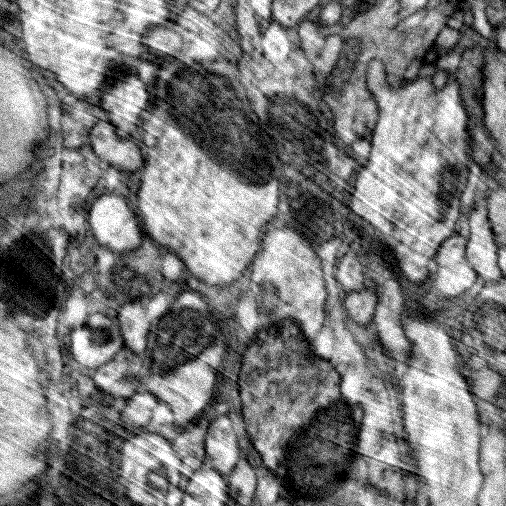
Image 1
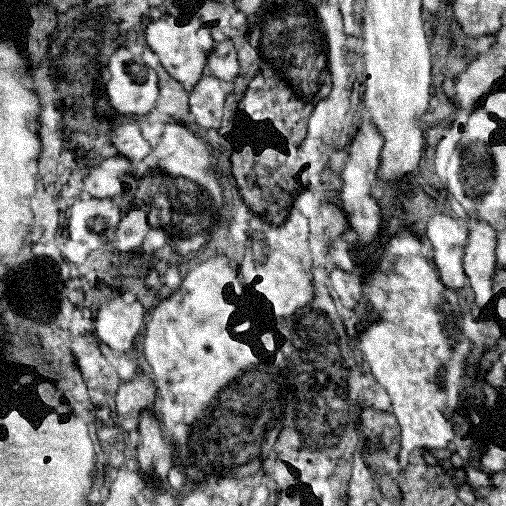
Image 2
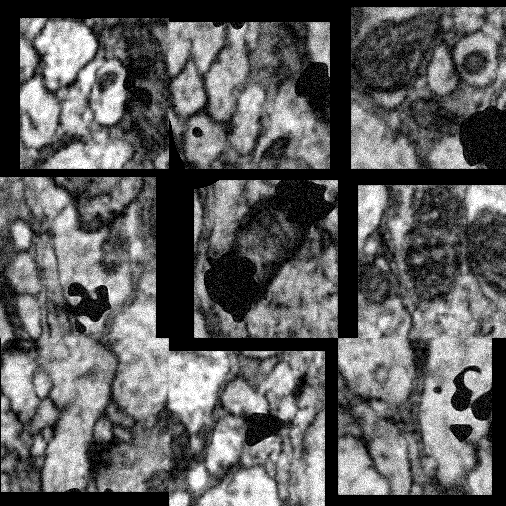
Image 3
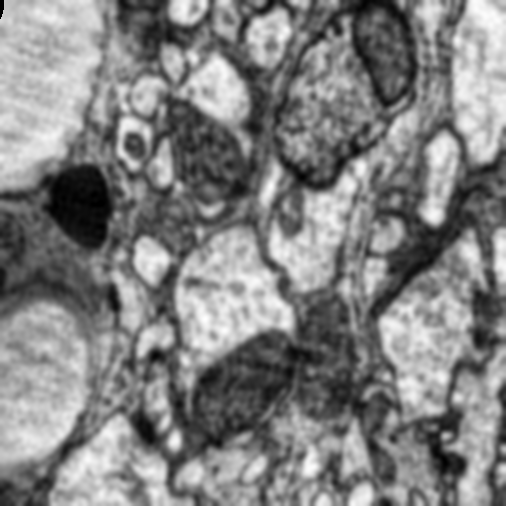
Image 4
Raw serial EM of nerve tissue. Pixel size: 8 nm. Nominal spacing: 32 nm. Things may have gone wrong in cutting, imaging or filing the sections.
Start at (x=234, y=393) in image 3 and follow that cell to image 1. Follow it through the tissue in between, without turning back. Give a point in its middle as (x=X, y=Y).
(x=124, y=154)

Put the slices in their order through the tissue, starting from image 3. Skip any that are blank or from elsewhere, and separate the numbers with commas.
3, 4, 2, 1

